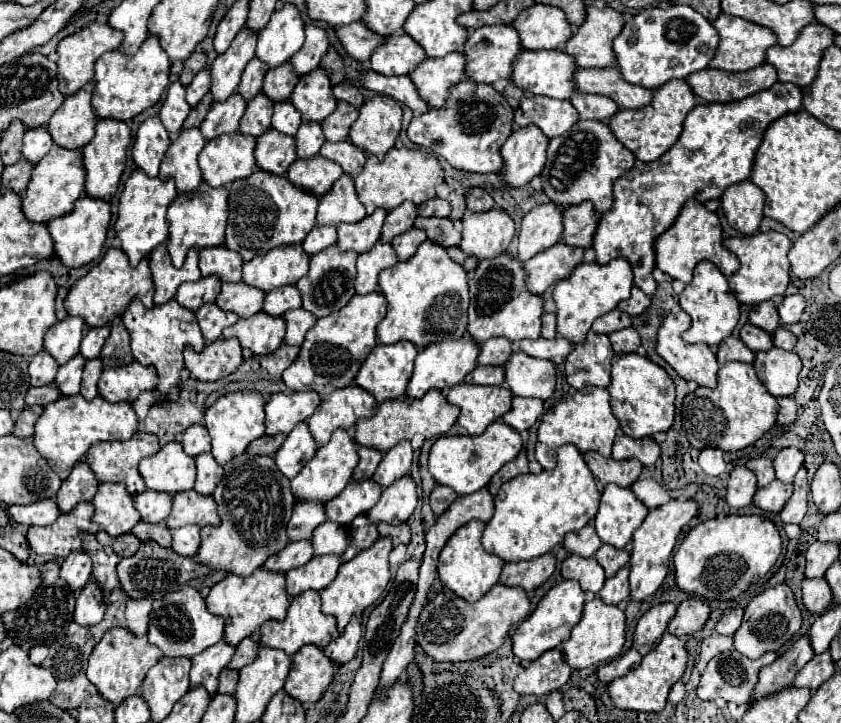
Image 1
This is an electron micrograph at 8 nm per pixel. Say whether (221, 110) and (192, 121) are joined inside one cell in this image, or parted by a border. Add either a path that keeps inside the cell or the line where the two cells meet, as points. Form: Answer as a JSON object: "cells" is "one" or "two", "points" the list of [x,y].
{"cells":"two","points":[[200,127],[201,123],[203,122],[203,119],[207,116],[207,113],[209,112],[209,109],[211,108],[211,105],[213,104],[214,100]]}

